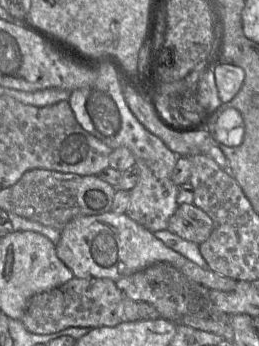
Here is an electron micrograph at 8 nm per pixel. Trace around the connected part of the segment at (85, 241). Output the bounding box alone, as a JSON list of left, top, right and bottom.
[56,211,238,291]

